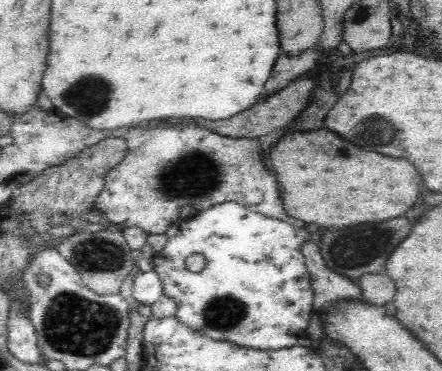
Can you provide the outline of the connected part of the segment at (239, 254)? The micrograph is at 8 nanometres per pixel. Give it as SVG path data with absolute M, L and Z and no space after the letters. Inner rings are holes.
M227 202L201 210L193 219L178 220L165 235L167 244L155 255L153 268L161 282L162 295L175 300L177 319L191 332L208 340L263 351L298 345L316 313L311 277L302 252L303 245L313 237L311 231L251 212L239 203ZM195 253L201 253L207 261L199 273L192 273L186 267L186 259Z

